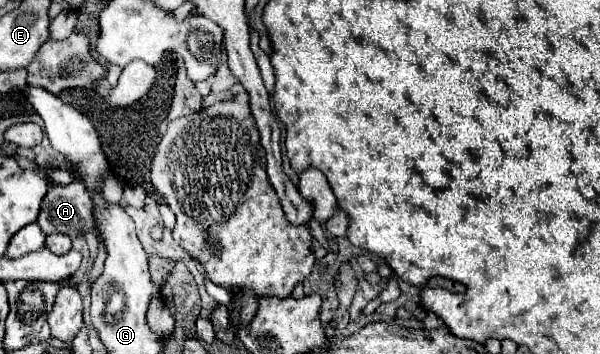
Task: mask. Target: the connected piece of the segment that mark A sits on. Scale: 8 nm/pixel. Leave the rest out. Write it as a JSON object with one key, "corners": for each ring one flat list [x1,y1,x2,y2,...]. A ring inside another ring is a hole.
{"corners":[[72,182,68,186,52,184,36,222,44,234,62,232,68,236,82,236,94,232,94,200,84,182]]}

